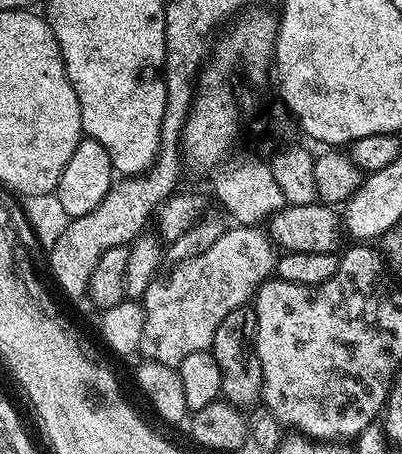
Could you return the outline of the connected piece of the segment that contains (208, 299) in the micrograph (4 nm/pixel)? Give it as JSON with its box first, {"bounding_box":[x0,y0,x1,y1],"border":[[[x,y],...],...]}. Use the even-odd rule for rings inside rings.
{"bounding_box":[141,224,276,368],"border":[[[235,224],[213,248],[201,252],[201,256],[174,263],[168,274],[160,273],[141,299],[142,357],[178,368],[185,356],[210,350],[217,324],[221,324],[233,308],[248,305],[253,291],[275,274],[276,261],[276,247],[262,229]]]}

